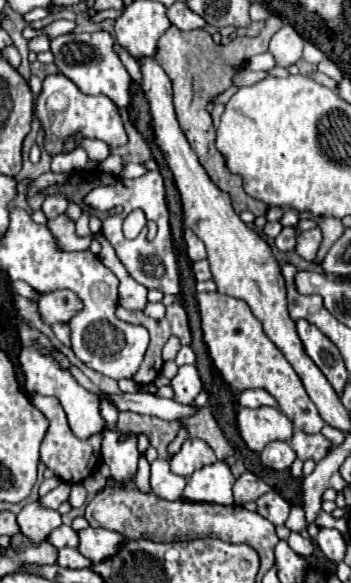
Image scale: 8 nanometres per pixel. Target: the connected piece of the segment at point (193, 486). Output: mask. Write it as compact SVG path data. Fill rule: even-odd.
M224 462L204 466L190 476L184 488L184 498L208 504L234 504L232 498L234 480L236 478L232 476L230 466Z

